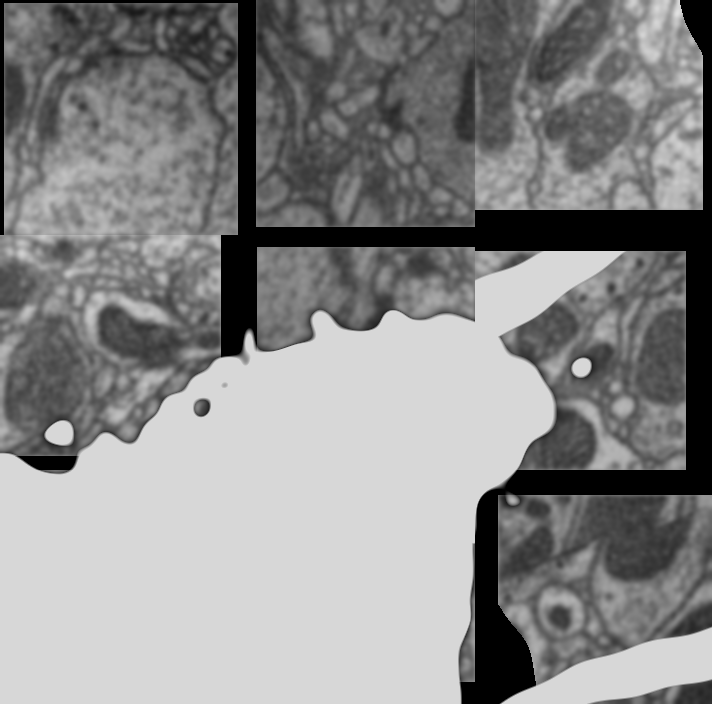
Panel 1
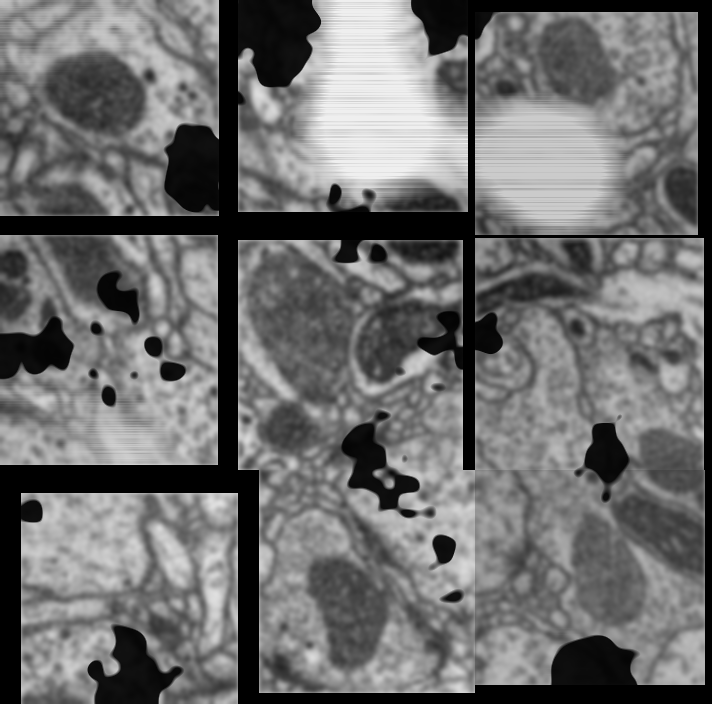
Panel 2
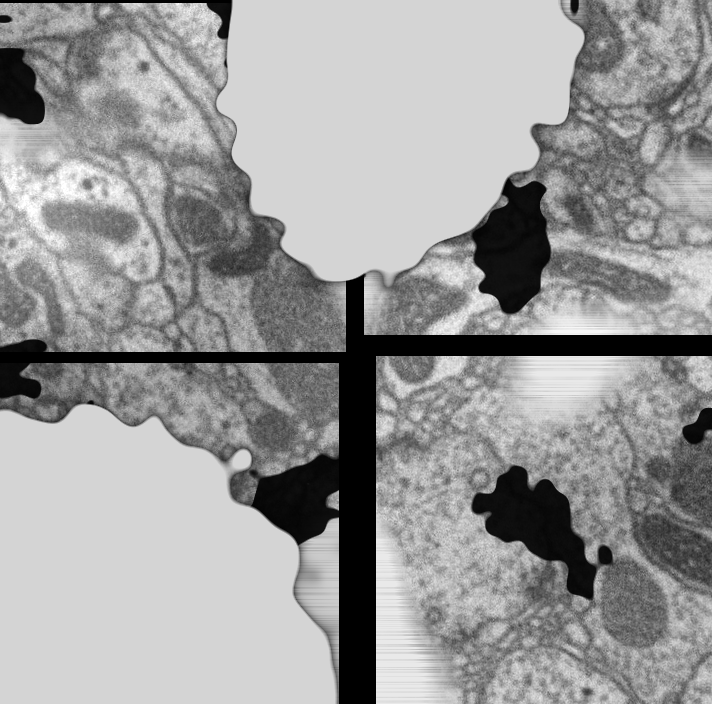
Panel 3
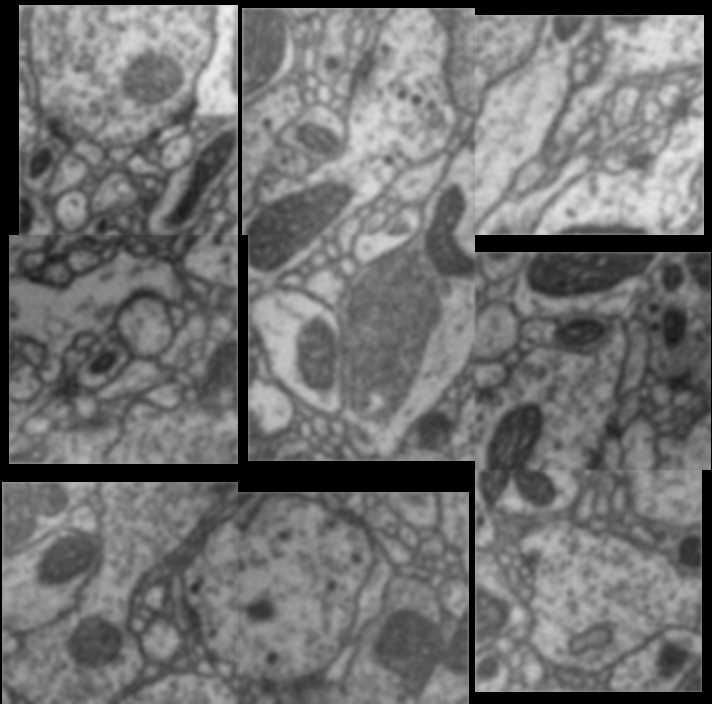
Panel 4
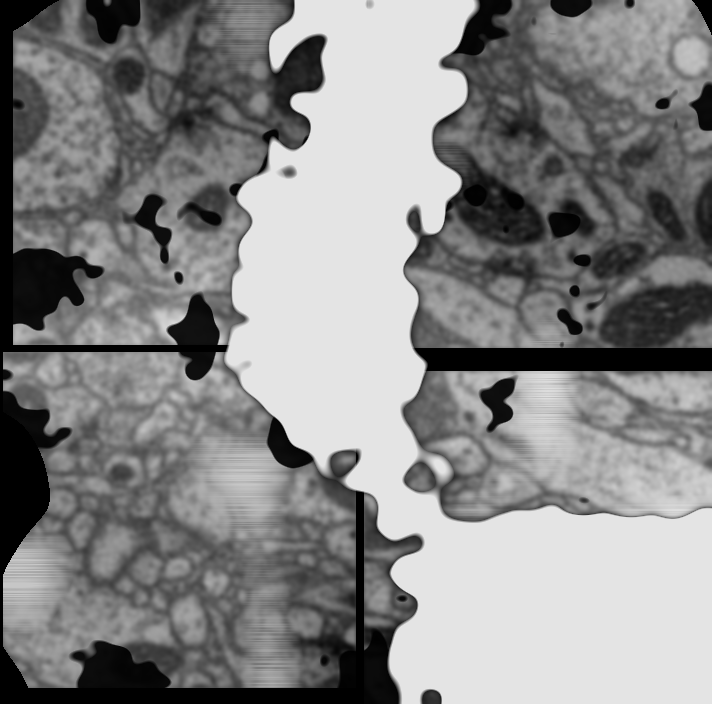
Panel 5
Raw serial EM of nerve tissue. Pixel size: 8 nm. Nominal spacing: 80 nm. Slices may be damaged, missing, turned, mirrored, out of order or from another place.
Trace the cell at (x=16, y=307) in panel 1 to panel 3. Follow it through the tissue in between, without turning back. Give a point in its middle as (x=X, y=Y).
(x=273, y=433)

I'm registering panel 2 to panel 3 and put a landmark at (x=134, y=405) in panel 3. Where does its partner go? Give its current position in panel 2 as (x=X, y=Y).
(x=132, y=390)

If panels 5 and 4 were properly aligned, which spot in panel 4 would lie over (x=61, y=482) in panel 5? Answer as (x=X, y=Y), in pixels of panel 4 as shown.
(x=38, y=400)

